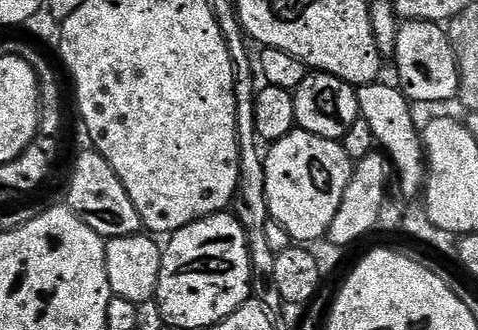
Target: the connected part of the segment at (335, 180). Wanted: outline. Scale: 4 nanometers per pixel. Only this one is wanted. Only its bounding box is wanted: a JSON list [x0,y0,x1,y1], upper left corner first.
[263,129,353,244]

